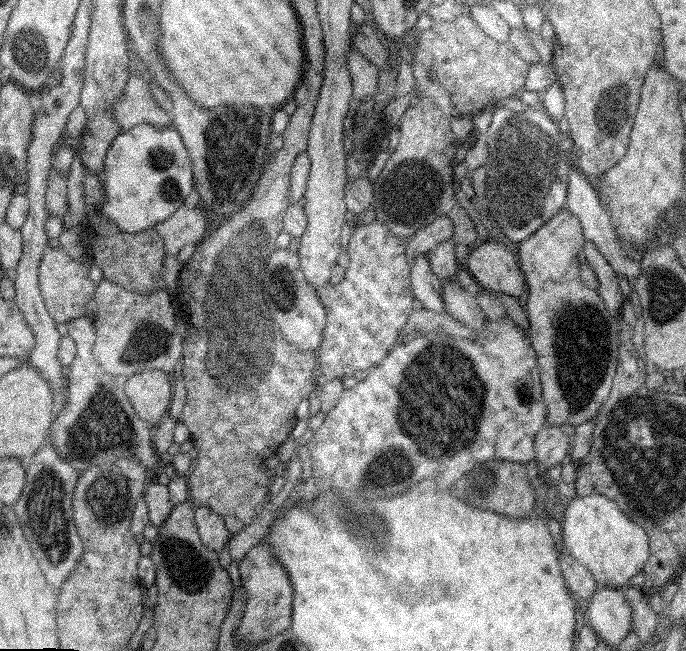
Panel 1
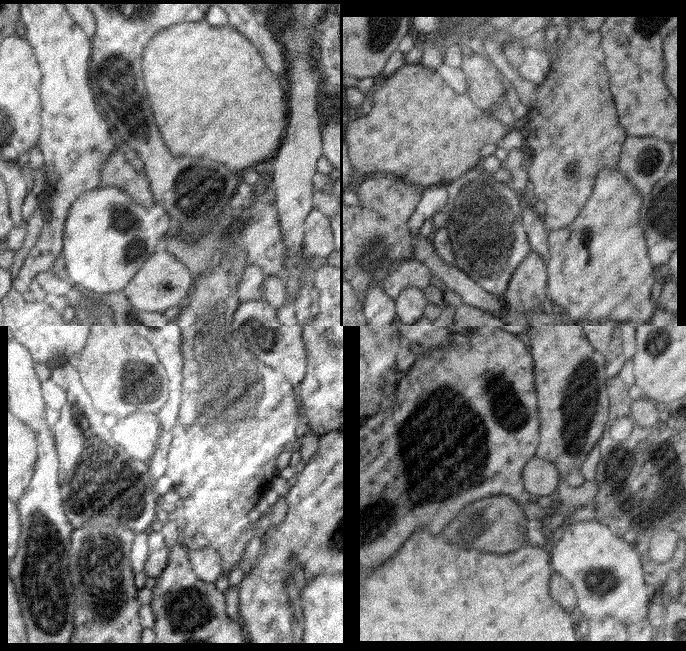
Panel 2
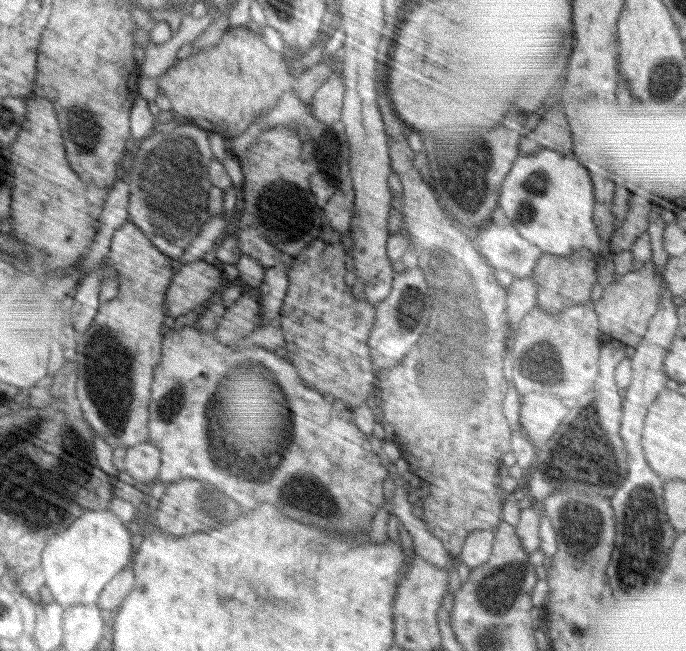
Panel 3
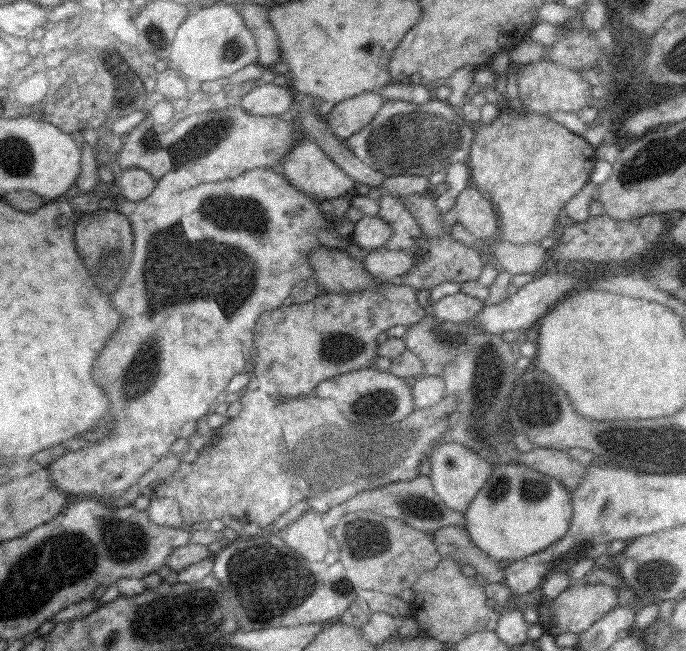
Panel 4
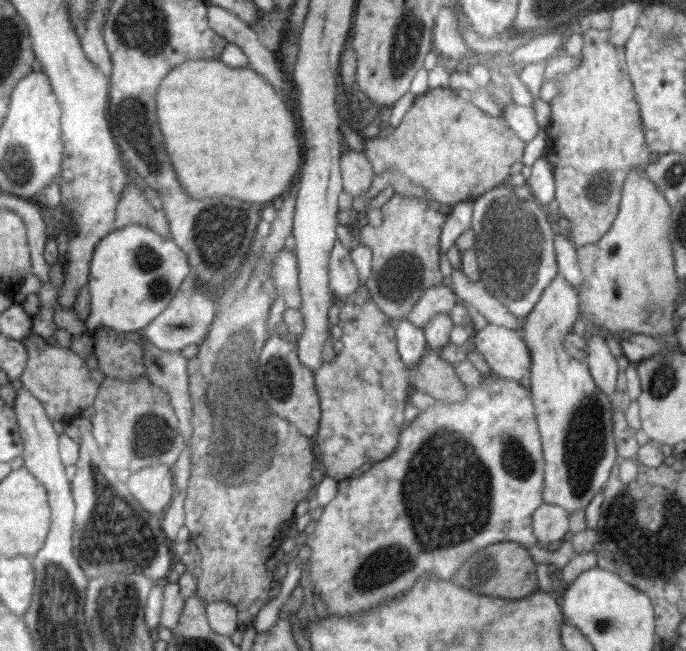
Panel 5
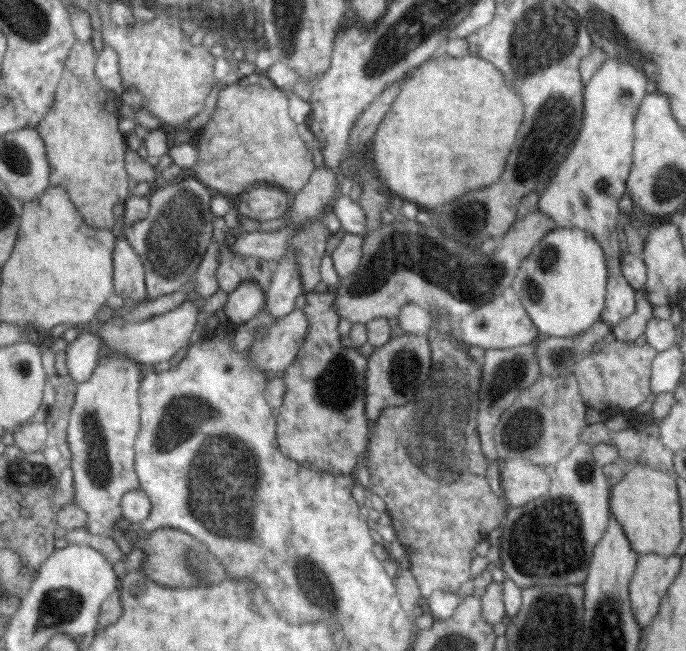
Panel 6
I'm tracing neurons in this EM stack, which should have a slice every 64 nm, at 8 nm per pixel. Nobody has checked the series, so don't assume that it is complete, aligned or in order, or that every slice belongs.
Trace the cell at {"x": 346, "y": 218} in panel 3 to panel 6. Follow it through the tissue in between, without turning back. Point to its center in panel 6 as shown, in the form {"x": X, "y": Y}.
{"x": 345, "y": 258}

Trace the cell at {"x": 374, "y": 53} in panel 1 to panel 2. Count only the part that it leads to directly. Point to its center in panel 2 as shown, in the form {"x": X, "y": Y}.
{"x": 419, "y": 128}

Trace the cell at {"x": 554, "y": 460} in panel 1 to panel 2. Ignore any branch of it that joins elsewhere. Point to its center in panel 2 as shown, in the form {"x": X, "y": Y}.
{"x": 541, "y": 477}

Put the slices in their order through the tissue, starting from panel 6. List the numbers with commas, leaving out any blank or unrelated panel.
6, 4, 2, 5, 3, 1

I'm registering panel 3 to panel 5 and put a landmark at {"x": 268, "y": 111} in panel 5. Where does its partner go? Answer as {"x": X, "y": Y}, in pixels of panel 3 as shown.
{"x": 412, "y": 40}

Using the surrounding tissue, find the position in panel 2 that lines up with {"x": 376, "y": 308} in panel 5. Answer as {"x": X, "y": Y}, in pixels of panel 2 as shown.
{"x": 349, "y": 287}

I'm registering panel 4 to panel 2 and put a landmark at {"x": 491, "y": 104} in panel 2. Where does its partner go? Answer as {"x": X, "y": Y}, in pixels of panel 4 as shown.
{"x": 529, "y": 91}

